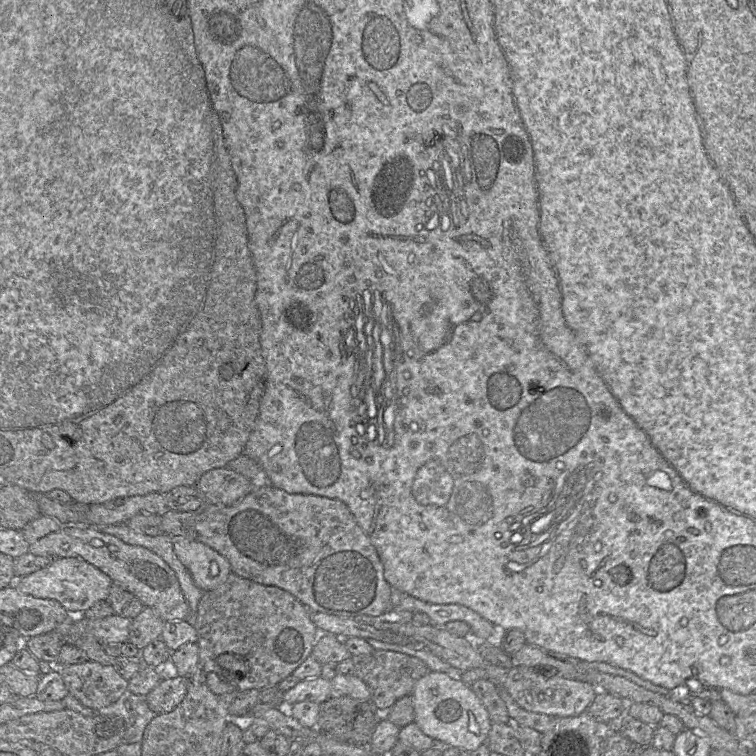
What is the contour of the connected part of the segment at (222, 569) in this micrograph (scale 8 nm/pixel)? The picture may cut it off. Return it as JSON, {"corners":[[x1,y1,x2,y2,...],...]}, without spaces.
{"corners":[[173,538,173,547,195,585,202,591,222,585,231,573,228,560,206,544,186,538]]}

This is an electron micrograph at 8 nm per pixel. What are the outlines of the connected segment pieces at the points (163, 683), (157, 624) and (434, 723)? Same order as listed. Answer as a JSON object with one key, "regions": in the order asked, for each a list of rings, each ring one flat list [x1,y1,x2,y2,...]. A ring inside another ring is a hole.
{"regions":[[[175,674,165,675,158,685,146,695,149,708,156,714,174,710,186,697,189,679]],[[150,607,143,610,132,620,129,639,139,650,161,637,164,620]],[[428,671,415,683,411,696,414,722,424,734,469,752,486,744,492,721,471,686,462,680,454,679,444,672]]]}

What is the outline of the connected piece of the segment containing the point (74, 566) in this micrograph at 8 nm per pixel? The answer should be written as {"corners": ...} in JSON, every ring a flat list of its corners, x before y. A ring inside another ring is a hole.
{"corners":[[65,557,54,558,46,567,16,578,10,587,36,598,54,599,73,616,81,616,98,601,107,600,112,583,108,575,82,558]]}

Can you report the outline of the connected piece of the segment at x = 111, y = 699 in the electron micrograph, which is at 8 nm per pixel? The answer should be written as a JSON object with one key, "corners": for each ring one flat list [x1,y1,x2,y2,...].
{"corners":[[89,660,82,664,57,668,69,695,96,711,116,702,128,689,128,681,112,666]]}

